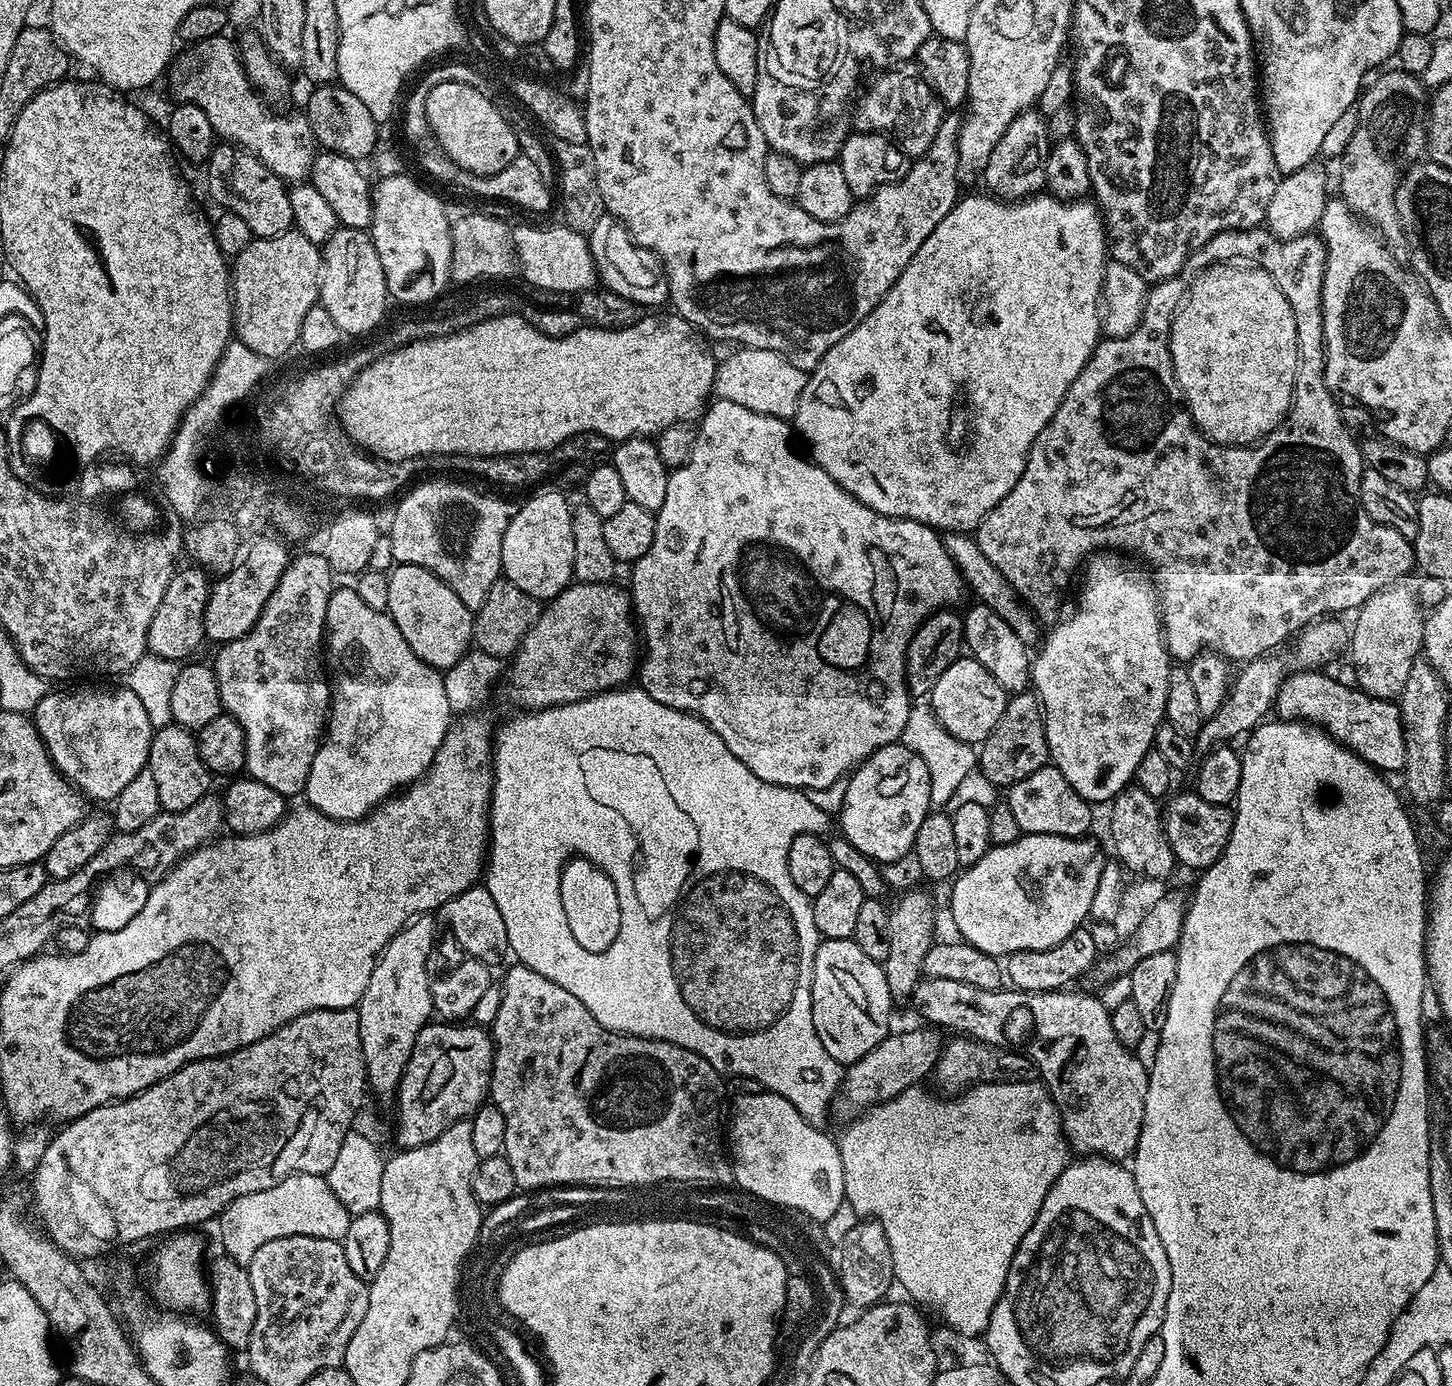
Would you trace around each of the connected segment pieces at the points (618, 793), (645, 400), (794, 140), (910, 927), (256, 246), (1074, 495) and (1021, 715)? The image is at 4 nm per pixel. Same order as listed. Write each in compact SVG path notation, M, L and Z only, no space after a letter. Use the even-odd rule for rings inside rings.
M639 686L611 688L608 692L599 692L593 696L582 698L578 702L555 704L553 708L538 708L534 710L534 718L544 720L544 722L546 720L552 722L552 794L550 792L546 792L546 794L544 792L532 792L530 794L528 792L530 788L504 788L504 784L492 784L492 805L488 808L488 851L486 853L486 880L488 876L488 881L486 881L486 887L490 898L494 898L495 904L498 905L498 910L502 914L502 922L506 922L506 938L508 939L511 955L513 957L516 955L515 959L519 963L525 964L530 970L538 970L538 974L542 974L542 978L550 978L550 982L558 982L558 986L562 986L562 990L570 990L570 994L574 994L574 998L578 998L578 1002L582 1002L582 1006L586 1006L586 1010L590 1010L590 1014L594 1014L596 1021L602 1026L606 1026L606 1030L625 1032L627 1036L651 1036L654 1040L665 1040L671 1044L682 1046L686 1050L706 1058L706 1062L710 1062L710 1066L714 1066L714 1070L718 1073L727 1074L729 1072L729 1077L732 1078L737 1076L754 1078L754 1082L758 1082L761 1089L786 1098L786 1102L790 1102L798 1110L798 1114L807 1116L813 1122L820 1122L820 1119L827 1114L832 1099L835 1096L837 1099L838 1093L841 1091L842 1065L837 1060L828 1059L826 1046L822 1046L822 1042L814 1030L814 1014L812 1013L814 954L818 950L822 937L818 926L814 926L812 900L806 894L802 894L802 890L798 890L798 886L794 886L794 881L790 879L788 855L790 854L790 842L794 842L794 838L798 838L798 834L806 834L807 832L827 833L828 820L830 820L829 813L818 810L818 806L814 806L814 802L810 802L807 791L762 782L762 778L758 778L758 774L751 772L747 766L742 766L742 762L738 758L734 758L734 754L730 754L730 746L726 746L726 742L705 720L693 716L690 712L674 710L670 706L662 706L662 702L654 702L654 698L650 698L650 694L646 694L644 689ZM573 857L584 857L596 864L597 869L613 884L615 907L618 909L618 919L623 922L624 928L620 928L620 940L616 940L616 944L612 944L612 952L603 952L604 956L588 956L588 952L584 952L584 948L576 948L576 940L572 940L572 932L568 932L568 924L564 924L564 912L560 912L560 896L556 896L556 872L560 872L562 862L567 863ZM688 900L696 900L696 912L691 912L688 909Z
M505 314L503 316L490 318L486 322L478 322L474 326L464 328L461 332L455 332L449 336L432 336L429 340L411 340L408 345L394 348L392 352L385 354L384 357L380 357L376 361L370 362L368 366L362 369L362 371L349 382L348 388L345 390L344 395L341 396L339 401L338 415L340 425L344 428L345 434L357 449L363 450L367 455L377 460L416 460L417 458L421 458L420 456L461 456L461 458L467 458L469 456L509 456L510 454L526 454L527 452L547 453L549 450L553 450L560 444L566 442L572 436L582 435L583 432L596 432L598 435L604 436L611 442L631 440L633 436L642 436L645 438L655 437L662 430L666 430L670 426L674 426L675 424L688 424L689 422L695 421L697 417L707 409L710 403L710 397L714 392L716 369L718 367L717 357L712 357L712 352L708 349L709 341L701 335L691 322L682 319L679 314L671 314L672 316L656 315L660 314L644 314L636 324L630 325L628 328L597 328L583 326L576 332L566 334L564 337L550 337L538 331L530 321L524 319L523 315Z
M765 33L760 43L758 54L758 75L756 93L750 97L752 113L762 126L769 149L781 152L794 158L801 166L817 164L823 160L836 160L839 157L846 138L853 131L854 124L850 119L849 95L857 91L858 86L852 80L834 80L834 88L824 94L824 102L814 102L814 98L796 98L790 96L786 88L764 88L764 84L780 84L780 76L772 72L772 60L776 60L777 50L775 37ZM842 104L842 114L838 108Z
M917 886L903 891L898 896L898 902L893 903L890 910L889 953L882 963L891 1000L893 1005L898 1008L911 1001L913 991L923 977L926 954L929 953L936 938L934 937L934 920L936 918L934 900L930 893L922 889Z
M297 230L253 238L230 264L235 339L268 362L295 349L306 313L317 307L320 299L321 267L321 249Z
M1257 226L1246 228L1239 232L1223 232L1214 234L1210 242L1206 242L1203 247L1194 250L1190 258L1170 278L1158 281L1151 285L1148 296L1144 299L1144 309L1140 324L1128 336L1122 338L1101 339L1092 352L1092 356L1086 362L1082 374L1074 378L1074 382L1066 390L1066 398L1058 406L1051 422L1038 434L1034 446L1028 455L1028 461L1024 467L1022 478L986 514L986 518L974 530L974 539L978 546L982 546L982 554L994 562L998 570L1002 570L1002 578L1014 586L1014 590L1020 599L1028 605L1032 615L1037 621L1052 622L1061 615L1060 607L1064 604L1064 595L1068 592L1068 587L1072 584L1072 579L1077 579L1082 565L1086 558L1093 554L1099 554L1105 550L1115 550L1120 554L1133 552L1136 556L1141 556L1145 560L1150 579L1156 585L1156 594L1160 602L1160 618L1162 621L1162 631L1164 634L1164 644L1168 648L1169 657L1176 662L1187 662L1193 660L1200 653L1210 651L1218 652L1229 662L1247 662L1256 660L1259 656L1267 656L1275 653L1283 640L1291 641L1301 628L1318 620L1327 617L1329 614L1351 613L1359 610L1378 590L1382 590L1388 584L1395 584L1403 581L1408 571L1414 568L1414 544L1398 530L1390 530L1370 518L1360 501L1360 479L1366 467L1366 461L1360 457L1360 448L1356 445L1356 440L1351 436L1349 425L1340 414L1340 407L1336 405L1336 400L1330 394L1326 386L1326 362L1324 361L1324 335L1322 334L1322 286L1324 285L1324 271L1326 270L1326 258L1328 251L1324 248L1324 241L1319 235L1309 234L1294 237L1292 240L1276 239L1266 227ZM1233 262L1247 262L1270 274L1270 278L1278 284L1278 289L1286 296L1290 302L1290 309L1294 312L1294 323L1297 327L1297 378L1293 387L1292 404L1289 406L1288 414L1281 424L1269 433L1259 443L1245 447L1228 447L1225 444L1216 444L1208 439L1192 423L1191 415L1188 413L1182 399L1179 385L1176 383L1175 370L1172 365L1170 346L1168 339L1171 336L1172 320L1179 311L1181 304L1200 272L1214 267L1216 264L1232 264Z
M1035 691L1017 692L1011 697L994 730L978 748L978 770L997 786L1011 786L1049 763L1044 710Z

